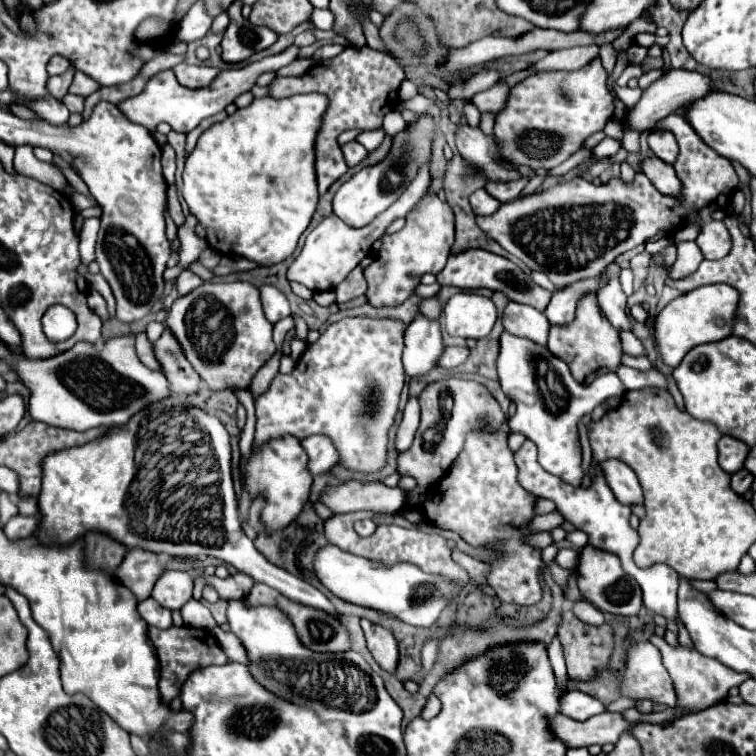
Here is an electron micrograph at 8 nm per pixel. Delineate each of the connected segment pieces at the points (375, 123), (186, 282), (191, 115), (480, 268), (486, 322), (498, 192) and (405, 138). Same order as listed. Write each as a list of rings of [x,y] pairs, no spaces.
[[[345,47],[343,53],[339,53],[333,59],[321,61],[319,65],[311,67],[305,75],[299,77],[275,77],[269,85],[269,95],[275,99],[297,95],[297,93],[323,93],[329,99],[329,107],[323,115],[323,123],[315,141],[315,175],[319,185],[319,195],[325,195],[325,191],[347,173],[347,165],[343,161],[341,147],[337,145],[339,133],[347,129],[361,129],[371,131],[379,129],[383,123],[383,113],[387,109],[395,109],[397,105],[397,91],[401,81],[405,79],[401,67],[383,51],[363,47],[353,49]]]
[[[181,271],[181,275],[177,277],[177,289],[179,289],[179,295],[189,295],[195,287],[199,287],[203,281],[193,273],[193,271]]]
[[[295,45],[287,47],[283,53],[279,55],[267,56],[261,61],[255,61],[255,63],[249,63],[241,69],[225,69],[221,71],[215,81],[209,85],[209,87],[201,87],[201,89],[187,89],[183,85],[177,83],[177,79],[173,77],[171,71],[161,71],[157,73],[155,77],[149,79],[149,83],[145,85],[145,91],[141,95],[135,95],[135,97],[129,97],[125,101],[119,103],[119,109],[137,125],[143,125],[149,133],[155,133],[157,125],[159,123],[169,123],[173,131],[179,131],[179,133],[189,133],[191,129],[195,129],[203,119],[223,111],[229,103],[233,103],[235,97],[239,97],[241,93],[249,91],[257,77],[265,71],[277,71],[285,65],[289,65],[291,61],[297,59],[297,53],[299,49]]]
[[[467,249],[467,251],[461,251],[461,253],[449,255],[449,261],[443,267],[443,271],[437,273],[437,283],[459,287],[459,289],[487,287],[487,289],[493,289],[493,291],[501,291],[507,297],[511,297],[511,301],[531,305],[541,313],[547,309],[549,299],[551,299],[551,293],[547,289],[541,289],[539,285],[535,285],[531,281],[531,277],[527,273],[523,273],[515,263],[511,263],[505,257],[497,257],[489,251],[483,251],[483,249]]]
[[[465,291],[453,295],[443,313],[447,333],[463,339],[487,337],[497,321],[497,309],[491,299]]]
[[[521,177],[521,179],[515,179],[515,181],[489,181],[485,185],[485,189],[487,189],[489,195],[499,199],[501,203],[507,203],[507,201],[517,199],[525,185],[527,185],[527,179]]]
[[[423,115],[417,123],[393,139],[391,153],[385,157],[383,163],[367,167],[353,175],[347,183],[339,187],[333,197],[333,213],[347,223],[349,227],[365,227],[369,225],[379,213],[383,213],[401,193],[407,189],[413,173],[417,173],[417,165],[421,161],[431,161],[431,145],[433,145],[433,119]]]

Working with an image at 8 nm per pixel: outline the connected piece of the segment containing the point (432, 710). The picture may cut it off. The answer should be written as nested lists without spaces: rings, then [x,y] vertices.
[[[431,695],[425,709],[423,709],[423,713],[421,713],[421,717],[423,719],[433,719],[433,717],[439,715],[439,711],[441,711],[441,701],[435,695]]]

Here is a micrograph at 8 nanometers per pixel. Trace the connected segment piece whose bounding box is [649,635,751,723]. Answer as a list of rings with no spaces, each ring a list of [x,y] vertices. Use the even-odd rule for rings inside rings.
[[[653,635],[649,641],[661,651],[663,665],[669,671],[669,675],[673,679],[675,693],[677,693],[677,705],[675,705],[677,713],[673,717],[669,717],[667,721],[663,721],[663,723],[671,723],[671,721],[683,717],[683,713],[699,713],[699,711],[709,709],[711,705],[723,701],[731,687],[737,687],[737,685],[741,685],[743,681],[747,681],[751,677],[749,673],[737,673],[733,669],[727,669],[721,661],[705,657],[693,647],[683,647],[683,645],[671,647],[671,645],[665,643],[665,639],[661,639],[657,635]]]

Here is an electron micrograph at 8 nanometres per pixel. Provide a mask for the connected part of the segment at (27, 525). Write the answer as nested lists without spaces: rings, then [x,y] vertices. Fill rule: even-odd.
[[[15,515],[15,517],[11,517],[9,521],[7,521],[7,525],[5,525],[5,533],[7,533],[7,537],[11,537],[11,539],[21,539],[21,537],[29,537],[29,535],[33,535],[37,529],[39,529],[39,523],[41,523],[41,515],[31,515],[31,517],[27,517],[27,515]]]

